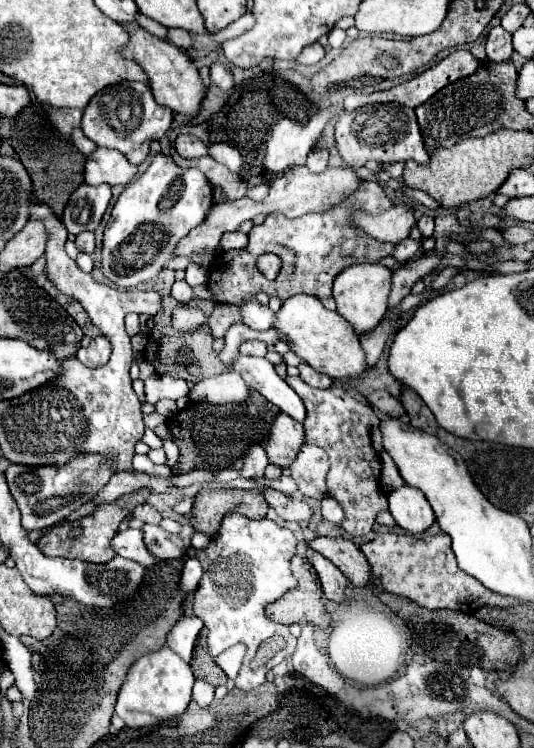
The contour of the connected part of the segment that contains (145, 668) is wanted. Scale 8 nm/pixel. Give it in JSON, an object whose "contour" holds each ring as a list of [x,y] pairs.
{"contour":[[[168,646],[150,652],[142,658],[138,658],[128,676],[126,682],[120,688],[118,702],[116,702],[116,714],[126,722],[128,728],[146,728],[156,726],[166,720],[176,720],[184,714],[184,710],[190,704],[194,686],[194,674],[188,664],[180,660]]]}

